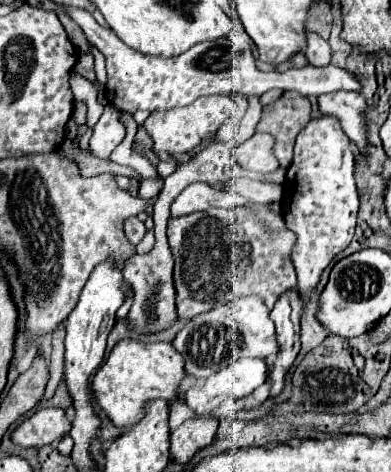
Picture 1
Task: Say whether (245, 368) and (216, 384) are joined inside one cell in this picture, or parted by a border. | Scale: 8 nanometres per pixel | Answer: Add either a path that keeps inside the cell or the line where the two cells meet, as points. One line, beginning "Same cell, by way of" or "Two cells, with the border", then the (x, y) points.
Same cell, by way of (230, 371)

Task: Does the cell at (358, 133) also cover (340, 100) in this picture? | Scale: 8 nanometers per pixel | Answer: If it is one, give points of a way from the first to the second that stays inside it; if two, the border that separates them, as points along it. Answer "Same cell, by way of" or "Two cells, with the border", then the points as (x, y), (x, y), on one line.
Same cell, by way of (342, 108)

